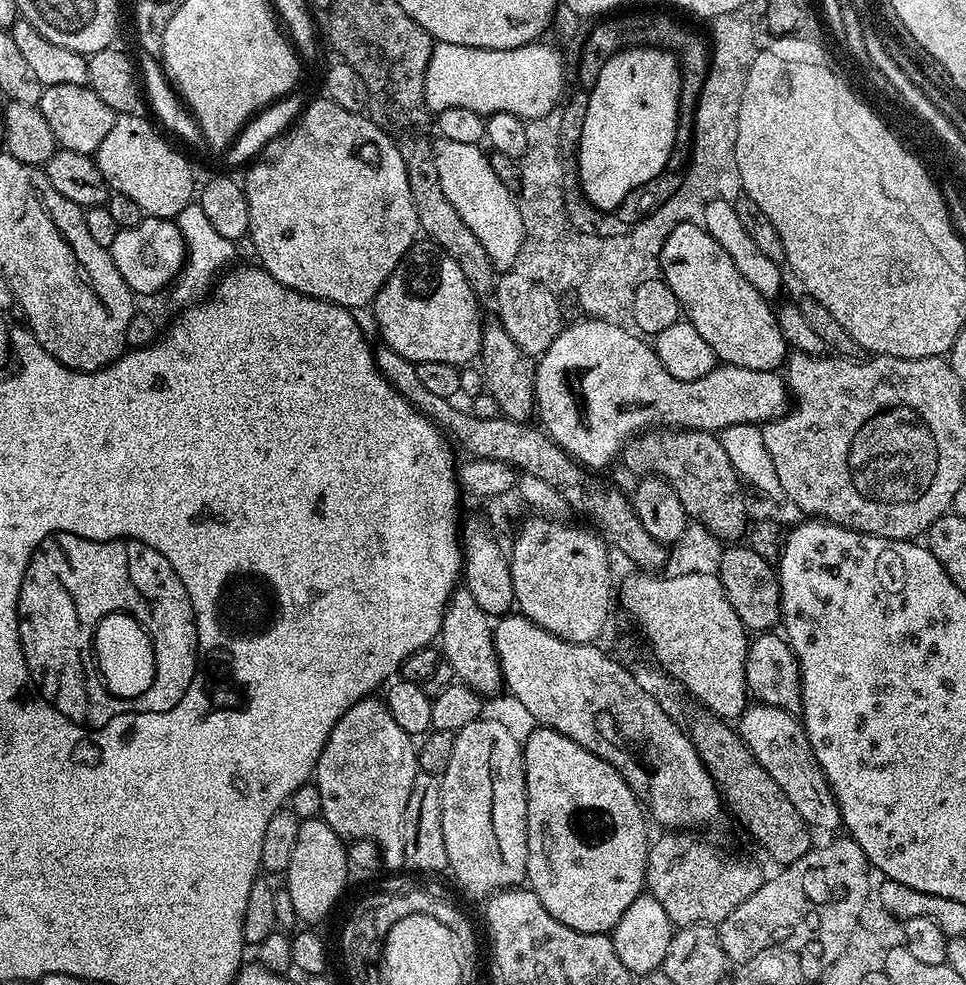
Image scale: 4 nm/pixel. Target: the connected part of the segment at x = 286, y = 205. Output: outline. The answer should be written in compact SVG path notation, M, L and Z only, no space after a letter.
M321 98L311 104L312 101L301 111L291 127L281 132L276 139L271 140L264 147L256 162L260 164L253 163L247 169L247 171L249 170L248 177L243 177L246 202L250 206L248 236L250 241L252 240L253 246L256 247L256 256L260 259L257 260L259 267L271 274L278 282L282 282L282 286L306 294L310 298L325 300L349 310L367 309L375 300L378 290L384 285L386 278L390 278L390 274L398 266L400 259L412 249L412 245L421 235L418 214L414 210L414 202L410 198L410 182L406 182L406 166L402 166L402 154L398 154L394 142L367 115L343 109L342 106L336 105L327 98Z

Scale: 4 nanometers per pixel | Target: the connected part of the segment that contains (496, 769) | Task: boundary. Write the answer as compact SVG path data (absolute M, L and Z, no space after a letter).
M481 718L455 733L454 754L440 776L442 838L446 838L448 868L472 896L487 898L493 892L525 883L528 874L528 795L524 789L524 754L521 741L500 720Z

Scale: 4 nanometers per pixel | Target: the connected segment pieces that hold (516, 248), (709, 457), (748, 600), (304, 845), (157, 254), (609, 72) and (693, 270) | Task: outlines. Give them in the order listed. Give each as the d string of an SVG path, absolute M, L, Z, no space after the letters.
M441 136L435 137L432 143L434 166L437 167L438 180L446 198L461 215L462 222L482 242L497 273L503 274L516 267L525 228L513 191L501 182L491 166L489 155L481 150L477 144L455 142Z
M656 426L647 432L641 432L639 436L633 436L624 445L622 463L632 468L640 478L650 475L664 477L664 481L674 490L674 494L678 494L678 502L682 502L688 517L704 526L719 541L736 542L749 531L748 504L744 501L743 490L740 489L742 479L727 457L719 435Z
M732 544L723 549L716 574L720 577L734 612L742 619L745 628L752 632L761 632L771 631L779 625L779 577L769 561L746 544Z
M323 818L301 820L298 830L298 842L294 846L294 855L286 873L286 887L290 892L299 919L305 925L316 926L332 912L332 907L340 900L344 892L344 883L348 880L347 847L340 840L340 835Z
M145 216L138 226L120 229L110 251L114 266L118 266L118 274L122 274L126 286L130 286L133 293L141 297L152 296L164 287L167 289L179 276L186 255L184 239L175 219L163 220L157 216Z
M629 46L616 52L602 74L591 84L589 105L581 126L577 170L583 199L608 214L638 186L650 182L669 167L671 150L674 149L675 132L679 120L681 68L675 51L659 46Z
M699 223L677 224L665 238L659 275L674 290L683 319L702 334L705 342L710 342L717 361L767 372L777 371L787 361L790 349L782 338L773 305L738 274L730 254Z

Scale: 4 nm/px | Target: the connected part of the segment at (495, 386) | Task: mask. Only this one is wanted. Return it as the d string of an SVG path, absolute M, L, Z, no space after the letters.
M488 321L482 326L483 336L480 343L480 368L484 373L485 389L492 396L497 406L497 411L509 420L525 423L529 421L535 413L536 402L536 365L535 359L526 355L525 351L508 334L499 321Z

